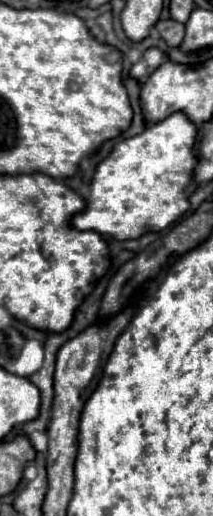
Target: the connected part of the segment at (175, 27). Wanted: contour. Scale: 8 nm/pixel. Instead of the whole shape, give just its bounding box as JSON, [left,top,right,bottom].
[155,20,185,46]

